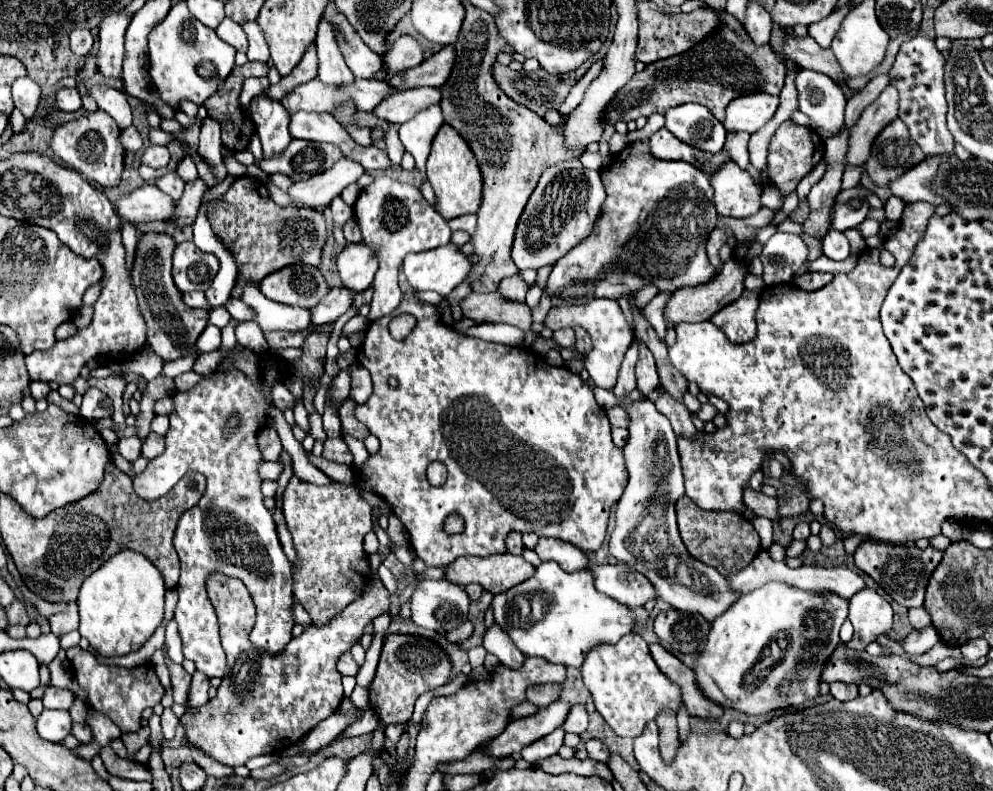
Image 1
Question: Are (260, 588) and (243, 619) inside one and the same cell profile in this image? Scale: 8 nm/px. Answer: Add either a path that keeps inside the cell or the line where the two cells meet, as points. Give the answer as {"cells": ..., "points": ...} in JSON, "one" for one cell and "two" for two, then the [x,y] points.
{"cells":"two","points":[[235,577],[243,581],[243,584],[245,584],[250,592],[256,608],[256,621],[254,621],[254,626],[249,634],[249,640],[255,645]]}

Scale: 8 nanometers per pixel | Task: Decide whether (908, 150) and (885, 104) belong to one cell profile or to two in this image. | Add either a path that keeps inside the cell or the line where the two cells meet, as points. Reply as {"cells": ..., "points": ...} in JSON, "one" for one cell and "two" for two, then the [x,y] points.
{"cells":"two","points":[[864,167],[867,160],[871,157],[872,145],[876,137],[898,117]]}

